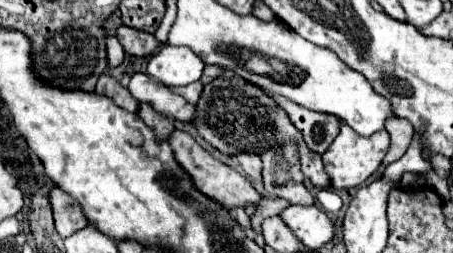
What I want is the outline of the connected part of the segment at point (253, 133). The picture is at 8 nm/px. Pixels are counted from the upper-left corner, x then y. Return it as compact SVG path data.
M225 71L223 77L215 79L213 83L205 85L203 95L197 103L197 121L195 127L199 135L219 149L225 155L235 155L235 153L263 153L265 149L279 147L285 139L297 139L299 141L299 153L301 153L301 171L303 175L319 189L331 187L329 175L325 175L321 157L311 153L305 147L305 141L301 133L293 127L289 121L289 115L275 105L271 97L267 97L259 87L243 81L237 77L233 71Z

